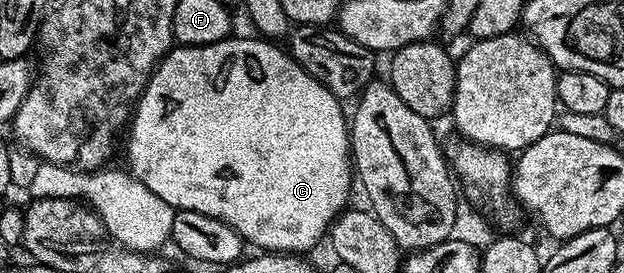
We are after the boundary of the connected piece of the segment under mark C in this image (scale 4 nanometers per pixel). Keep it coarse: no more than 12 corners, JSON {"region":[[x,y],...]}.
{"region":[[270,40],[179,45],[125,137],[172,210],[323,241],[340,98]]}

